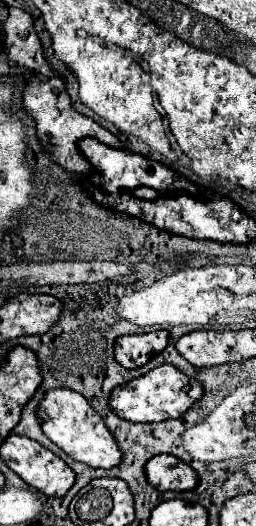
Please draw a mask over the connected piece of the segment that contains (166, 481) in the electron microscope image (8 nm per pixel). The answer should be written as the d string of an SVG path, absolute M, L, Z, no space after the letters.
M158 454L146 464L148 484L160 492L192 490L198 484L198 474L172 454Z

